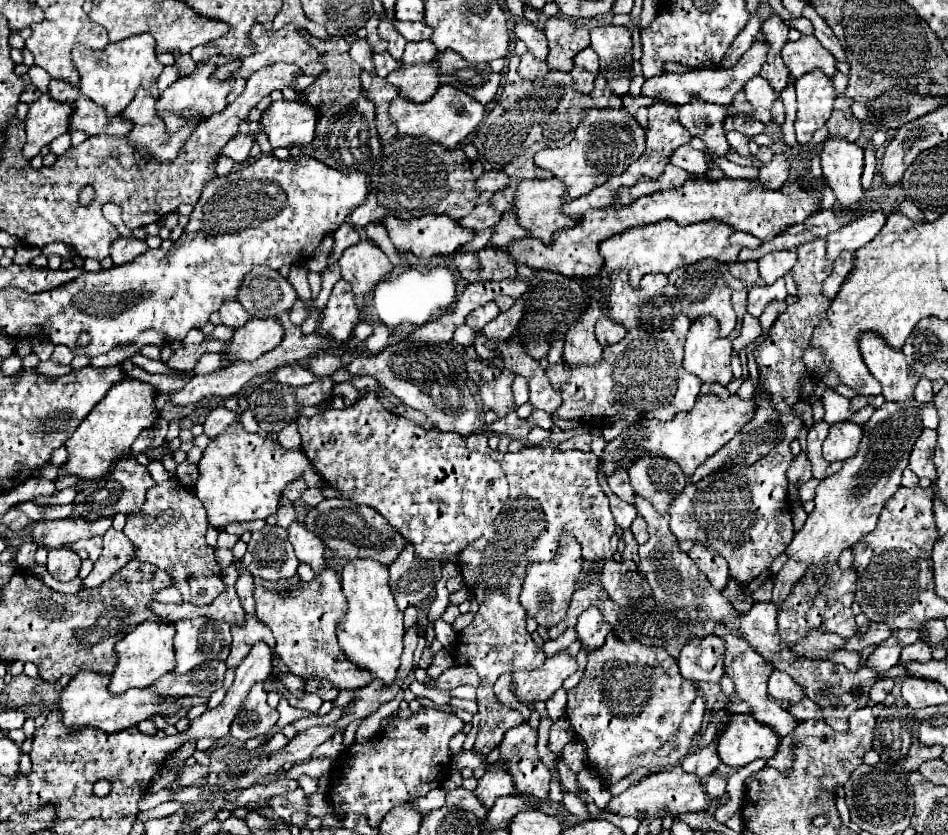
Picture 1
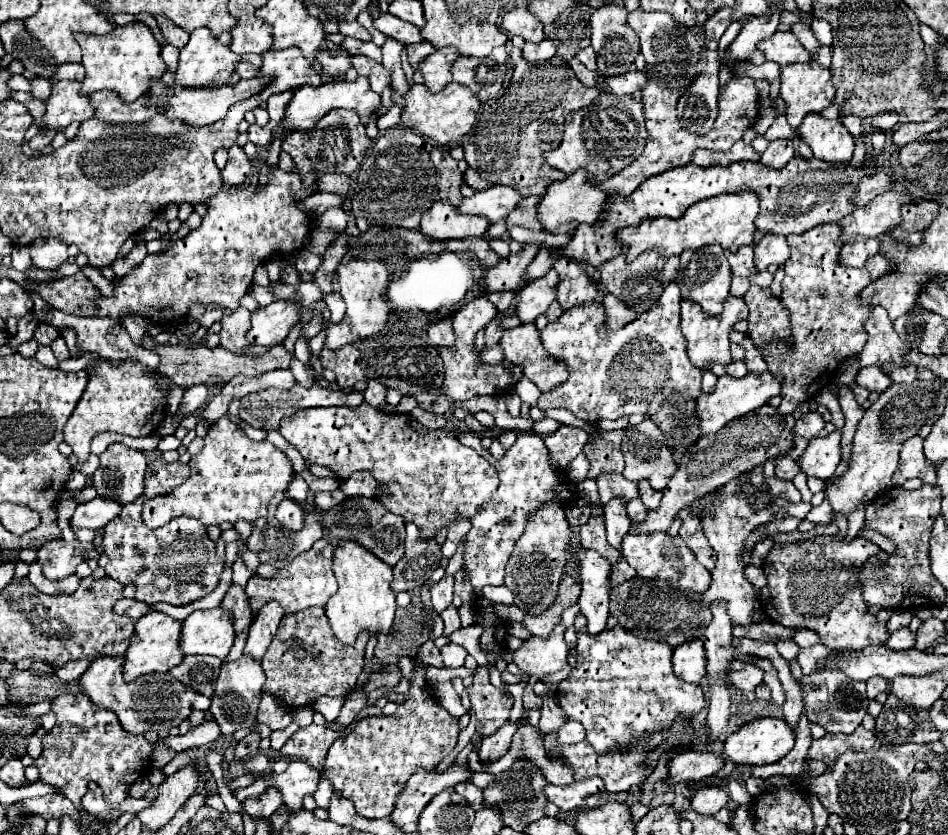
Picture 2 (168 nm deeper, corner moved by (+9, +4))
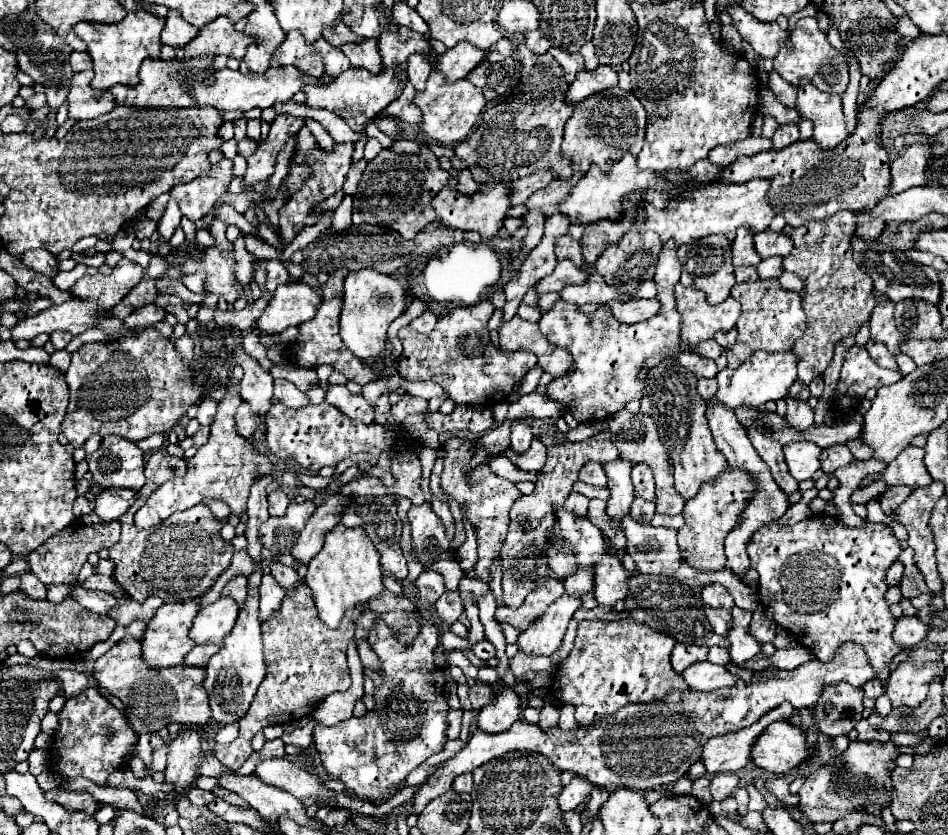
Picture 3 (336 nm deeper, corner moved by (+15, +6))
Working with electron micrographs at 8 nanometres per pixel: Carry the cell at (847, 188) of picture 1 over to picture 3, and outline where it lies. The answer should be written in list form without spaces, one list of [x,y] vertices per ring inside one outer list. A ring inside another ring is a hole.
[[[801,82],[795,108],[803,120],[813,122],[813,140],[819,148],[835,148],[847,138],[841,96],[821,92],[811,82]]]

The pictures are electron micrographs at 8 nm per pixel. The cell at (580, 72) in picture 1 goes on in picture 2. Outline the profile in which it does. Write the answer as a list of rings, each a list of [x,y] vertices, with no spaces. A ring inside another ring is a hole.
[[[571,58],[571,60],[569,60],[569,66],[571,66],[571,70],[573,70],[575,74],[577,74],[577,78],[579,78],[579,80],[581,80],[581,82],[583,82],[585,86],[587,87],[603,86],[603,90],[609,92],[605,84],[597,84],[596,82],[597,72],[589,72],[589,70],[587,70],[587,68],[585,68],[585,66],[583,66],[583,64],[581,64],[581,62],[577,60],[577,58]]]

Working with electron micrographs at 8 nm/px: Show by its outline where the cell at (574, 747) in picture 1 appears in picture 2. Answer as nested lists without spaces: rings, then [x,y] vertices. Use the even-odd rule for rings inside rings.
[[[567,720],[561,728],[559,728],[559,744],[577,744],[585,740],[585,728],[575,722],[575,720]]]

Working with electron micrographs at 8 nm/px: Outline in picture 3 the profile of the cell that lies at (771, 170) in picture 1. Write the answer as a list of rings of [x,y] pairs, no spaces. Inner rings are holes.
[[[785,124],[779,126],[775,136],[773,136],[773,150],[783,150],[799,140],[799,128],[795,124]]]

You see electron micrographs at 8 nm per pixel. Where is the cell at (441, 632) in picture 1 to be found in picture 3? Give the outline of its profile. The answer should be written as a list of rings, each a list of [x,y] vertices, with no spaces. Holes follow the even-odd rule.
[[[433,568],[429,570],[423,570],[421,576],[417,578],[415,582],[417,590],[419,590],[419,596],[427,602],[427,604],[435,604],[441,594],[445,592],[445,586],[443,586],[443,576],[439,572],[435,572]]]

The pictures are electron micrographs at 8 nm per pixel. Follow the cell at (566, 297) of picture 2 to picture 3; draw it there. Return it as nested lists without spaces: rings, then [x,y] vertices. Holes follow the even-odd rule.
[[[561,236],[557,240],[555,254],[557,254],[557,260],[571,260],[575,266],[583,266],[583,262],[585,262],[579,242],[573,240],[571,236]]]

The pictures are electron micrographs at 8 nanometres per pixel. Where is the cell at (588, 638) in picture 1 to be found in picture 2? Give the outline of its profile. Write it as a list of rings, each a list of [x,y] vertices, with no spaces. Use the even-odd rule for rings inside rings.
[[[583,546],[573,548],[579,560],[579,576],[581,576],[581,614],[587,616],[589,634],[599,634],[607,626],[609,618],[609,576],[611,564],[595,550],[585,550]]]

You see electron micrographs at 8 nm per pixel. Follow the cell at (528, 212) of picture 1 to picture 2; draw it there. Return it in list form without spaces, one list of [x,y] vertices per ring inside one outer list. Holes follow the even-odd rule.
[[[579,168],[567,180],[553,182],[549,186],[547,194],[543,196],[541,204],[537,206],[543,230],[559,234],[559,232],[573,232],[579,224],[595,224],[595,222],[599,222],[599,218],[603,214],[603,208],[607,204],[607,198],[613,196],[613,194],[615,192],[603,192],[601,188],[589,184],[587,182],[587,170]]]

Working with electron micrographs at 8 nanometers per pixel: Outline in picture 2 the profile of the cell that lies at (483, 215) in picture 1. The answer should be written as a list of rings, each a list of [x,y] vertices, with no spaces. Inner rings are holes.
[[[489,186],[483,192],[477,192],[469,198],[463,198],[459,204],[459,212],[487,216],[489,220],[499,222],[511,210],[515,210],[521,200],[523,200],[523,196],[509,186]]]

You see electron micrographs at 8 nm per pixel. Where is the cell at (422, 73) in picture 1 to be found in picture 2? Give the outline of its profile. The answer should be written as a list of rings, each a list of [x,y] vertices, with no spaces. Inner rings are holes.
[[[443,48],[421,62],[421,72],[429,92],[439,92],[451,82],[451,64],[457,60],[457,56],[459,52],[455,48]]]

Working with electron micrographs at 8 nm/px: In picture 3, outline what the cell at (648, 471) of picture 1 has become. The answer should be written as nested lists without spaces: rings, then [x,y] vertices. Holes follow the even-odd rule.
[[[621,410],[617,414],[613,414],[609,418],[609,430],[611,430],[611,440],[613,444],[619,448],[619,458],[631,462],[631,464],[647,464],[653,470],[655,476],[655,488],[657,488],[657,512],[659,514],[675,516],[681,514],[685,500],[675,492],[673,488],[673,470],[671,470],[671,462],[667,456],[665,446],[661,444],[659,436],[657,436],[657,428],[653,426],[653,420],[649,420],[649,416],[645,416],[643,412],[631,414],[627,410]]]

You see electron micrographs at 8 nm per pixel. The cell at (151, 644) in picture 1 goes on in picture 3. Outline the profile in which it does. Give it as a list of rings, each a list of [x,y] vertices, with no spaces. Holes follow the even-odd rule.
[[[187,600],[187,602],[169,602],[169,604],[163,604],[155,616],[147,622],[147,630],[145,630],[145,636],[141,638],[141,660],[147,664],[147,666],[177,666],[183,656],[195,646],[187,632],[189,632],[189,626],[193,622],[193,618],[197,616],[199,612],[199,600]]]

